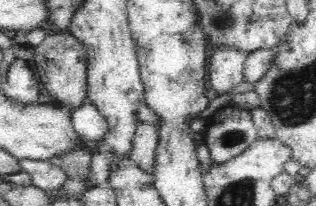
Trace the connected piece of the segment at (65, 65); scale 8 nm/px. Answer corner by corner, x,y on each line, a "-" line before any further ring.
71,33
48,36
34,47
34,71
42,83
45,97
72,110
79,108
87,95
87,62
83,47
84,44

